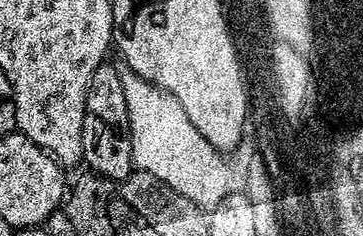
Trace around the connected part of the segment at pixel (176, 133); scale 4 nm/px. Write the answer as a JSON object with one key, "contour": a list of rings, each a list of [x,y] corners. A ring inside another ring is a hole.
{"contour":[[[128,70],[120,73],[127,114],[131,126],[131,150],[134,169],[159,178],[171,190],[183,194],[206,210],[219,206],[223,198],[234,191],[237,176],[233,164],[217,151],[187,118],[179,100],[151,81]]]}

